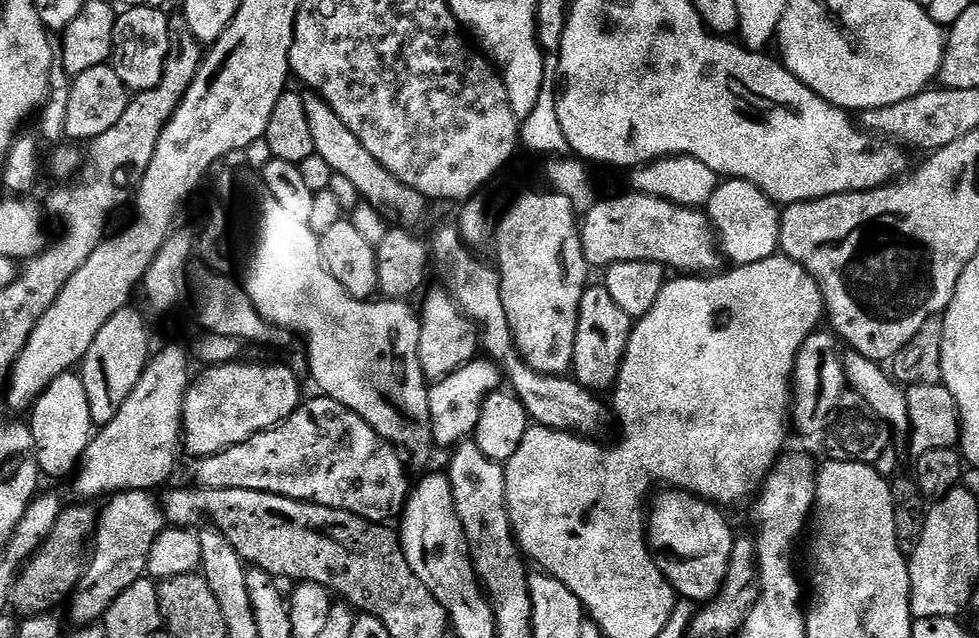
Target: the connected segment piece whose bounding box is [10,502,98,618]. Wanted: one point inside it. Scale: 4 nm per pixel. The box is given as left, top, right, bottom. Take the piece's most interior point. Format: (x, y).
(51, 575)

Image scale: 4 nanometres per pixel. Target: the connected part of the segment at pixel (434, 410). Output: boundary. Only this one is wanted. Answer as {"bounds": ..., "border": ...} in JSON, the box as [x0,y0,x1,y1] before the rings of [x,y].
{"bounds":[428,358,502,450],"border":[[[477,358],[462,366],[446,378],[435,381],[428,389],[428,402],[432,415],[432,434],[437,449],[451,450],[464,443],[475,433],[484,413],[486,398],[502,384],[500,367],[487,358]]]}

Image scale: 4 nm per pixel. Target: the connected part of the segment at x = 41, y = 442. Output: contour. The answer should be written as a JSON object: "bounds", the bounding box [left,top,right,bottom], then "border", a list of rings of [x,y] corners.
{"bounds":[30,373,94,478],"border":[[[77,373],[59,375],[33,404],[30,412],[30,427],[35,440],[36,461],[45,476],[60,478],[71,475],[83,459],[83,454],[94,432],[90,418],[89,399],[85,384]]]}

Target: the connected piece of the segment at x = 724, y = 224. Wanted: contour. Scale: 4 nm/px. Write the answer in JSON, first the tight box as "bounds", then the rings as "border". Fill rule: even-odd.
{"bounds":[706,192,781,266],"border":[[[715,192],[708,199],[706,205],[706,215],[712,222],[719,251],[727,259],[729,256],[733,260],[731,263],[736,266],[753,264],[754,262],[767,262],[771,256],[777,255],[780,246],[780,214],[781,209],[769,200],[764,192],[761,196],[719,196]]]}

